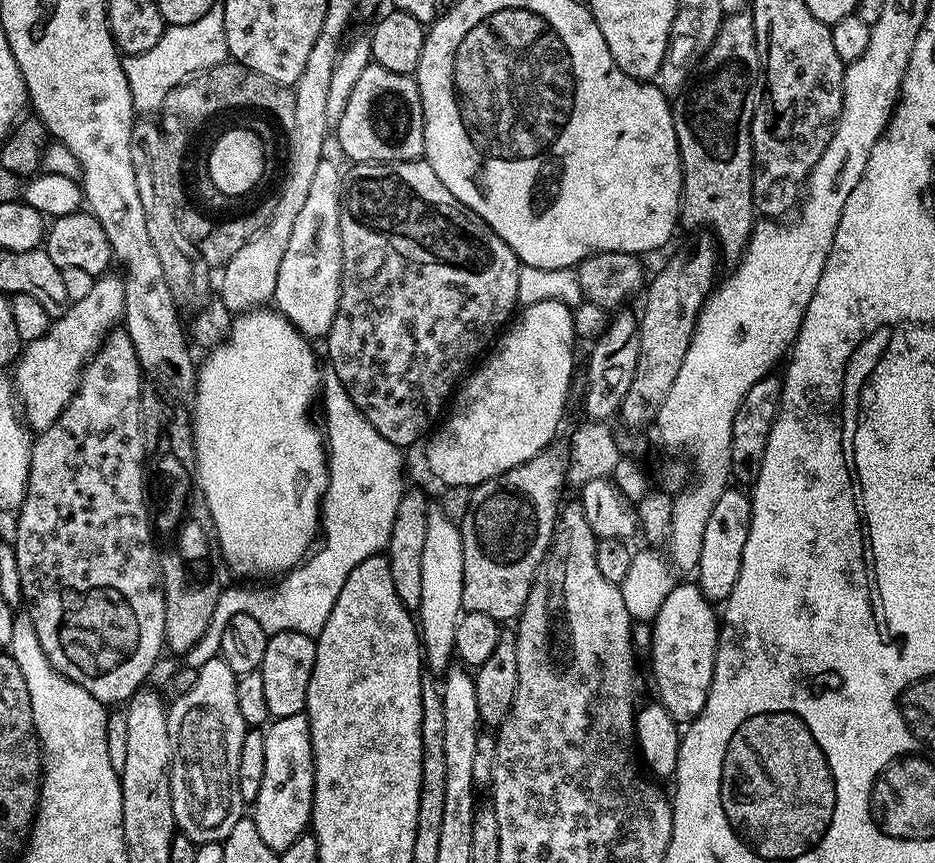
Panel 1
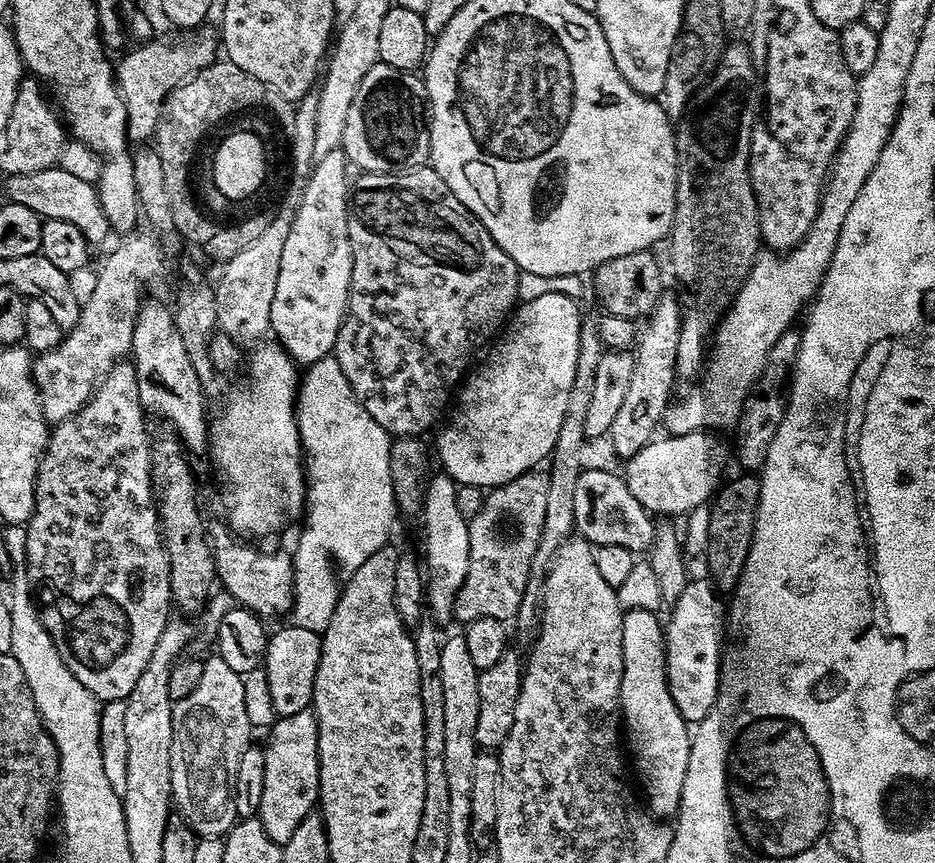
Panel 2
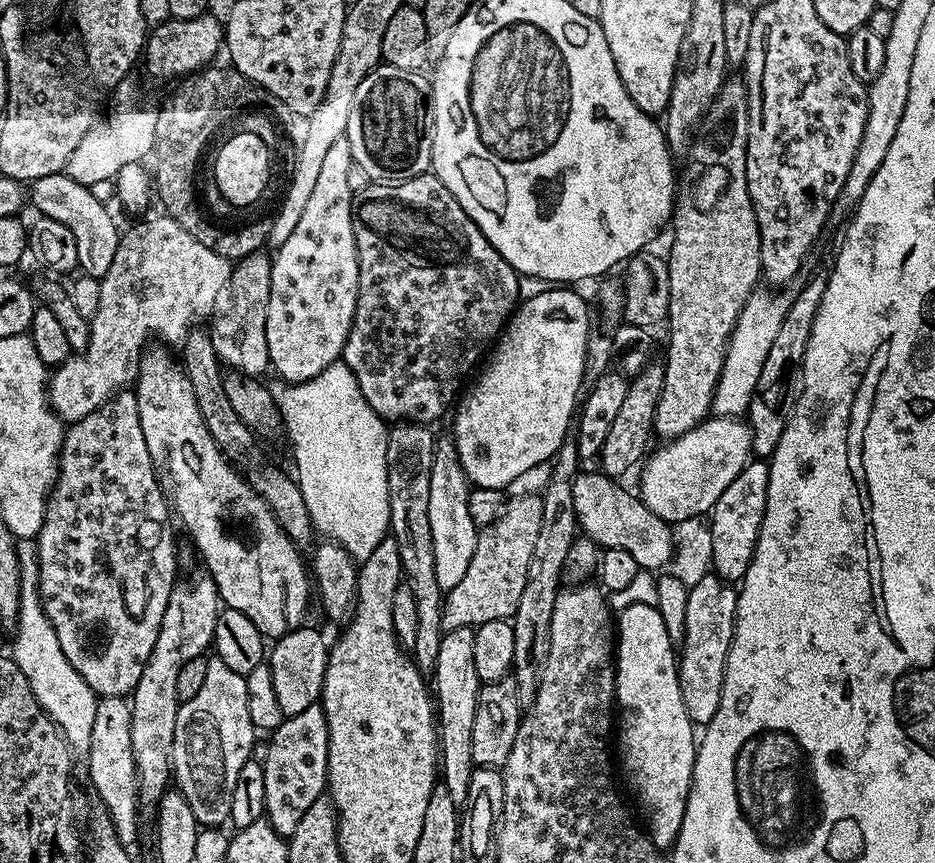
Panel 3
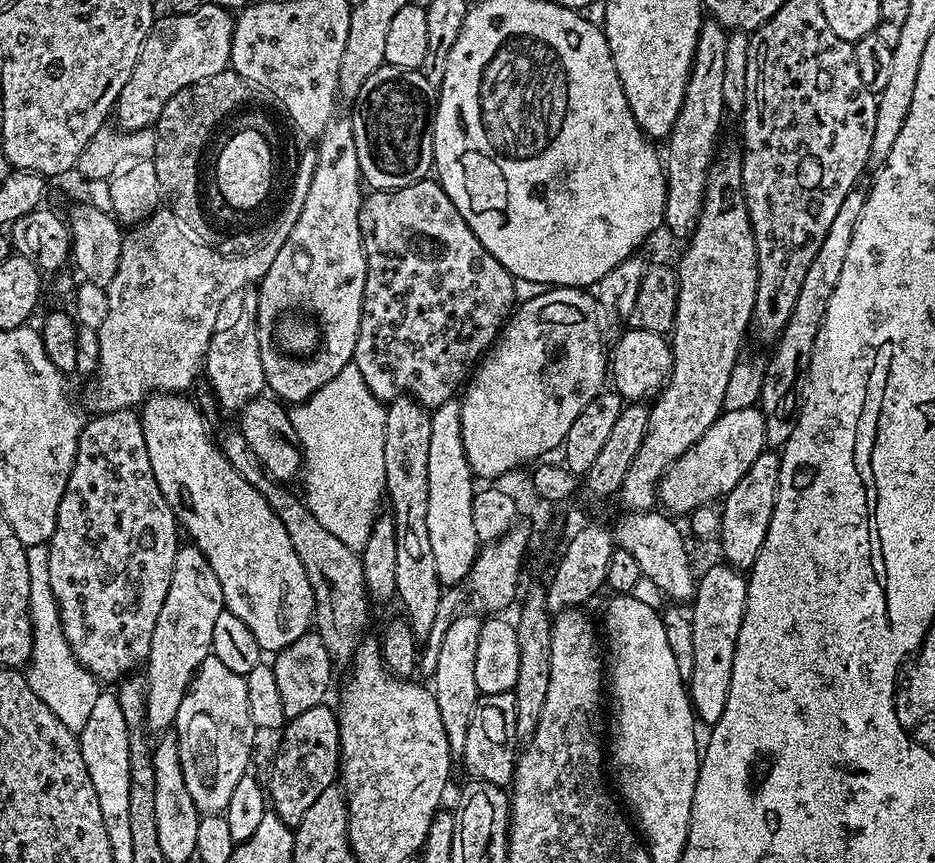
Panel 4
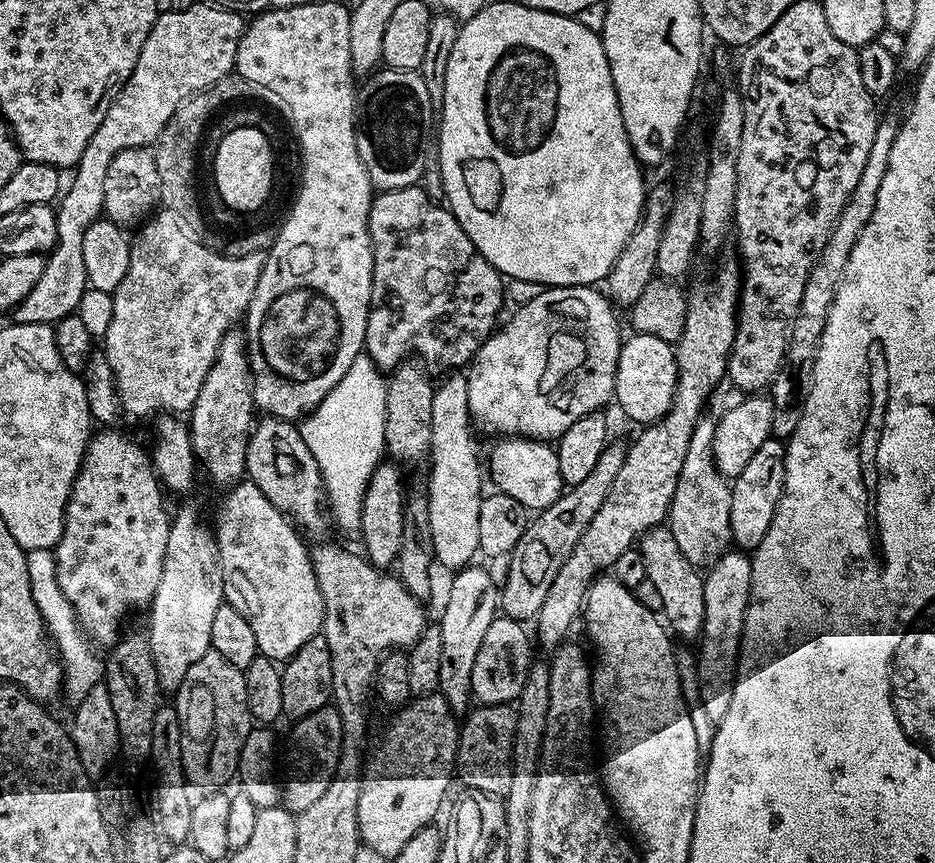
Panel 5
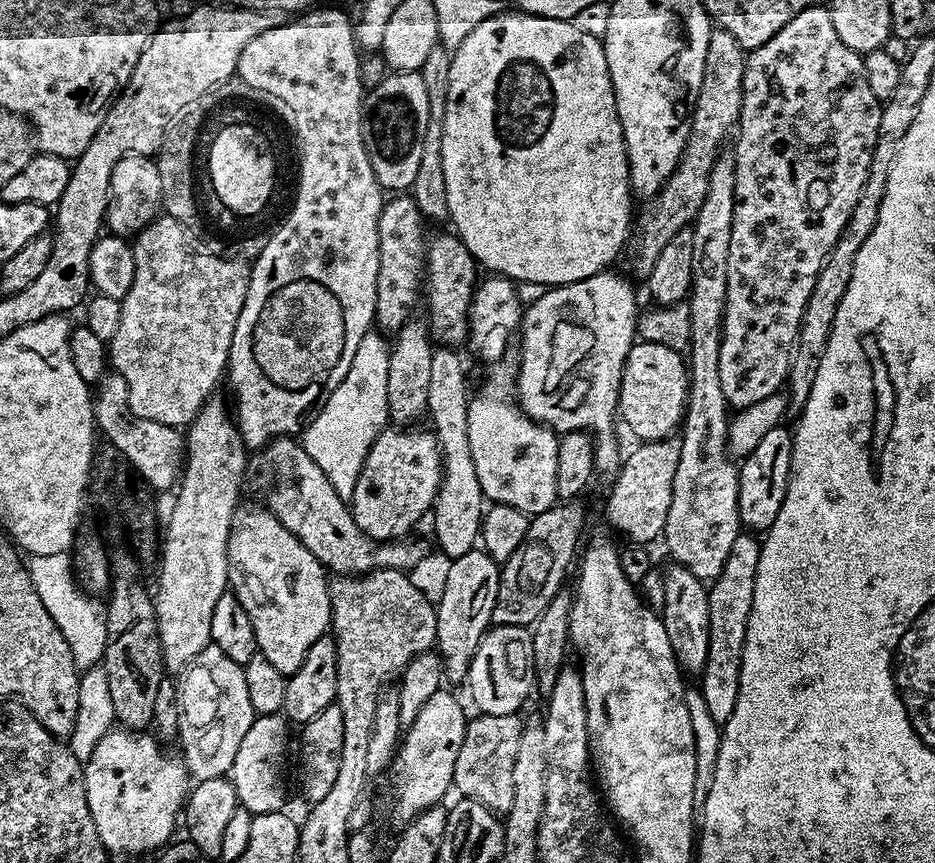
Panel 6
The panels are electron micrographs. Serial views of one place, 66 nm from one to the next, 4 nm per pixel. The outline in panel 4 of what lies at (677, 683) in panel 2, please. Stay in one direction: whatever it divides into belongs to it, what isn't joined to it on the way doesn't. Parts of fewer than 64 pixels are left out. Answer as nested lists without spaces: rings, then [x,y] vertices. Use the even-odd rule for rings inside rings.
[[[715,562],[705,572],[699,573],[696,595],[690,601],[690,619],[694,640],[694,672],[686,683],[695,719],[701,725],[711,726],[724,716],[726,698],[730,694],[730,674],[734,670],[734,650],[738,630],[746,610],[748,582],[743,571],[725,562]]]

